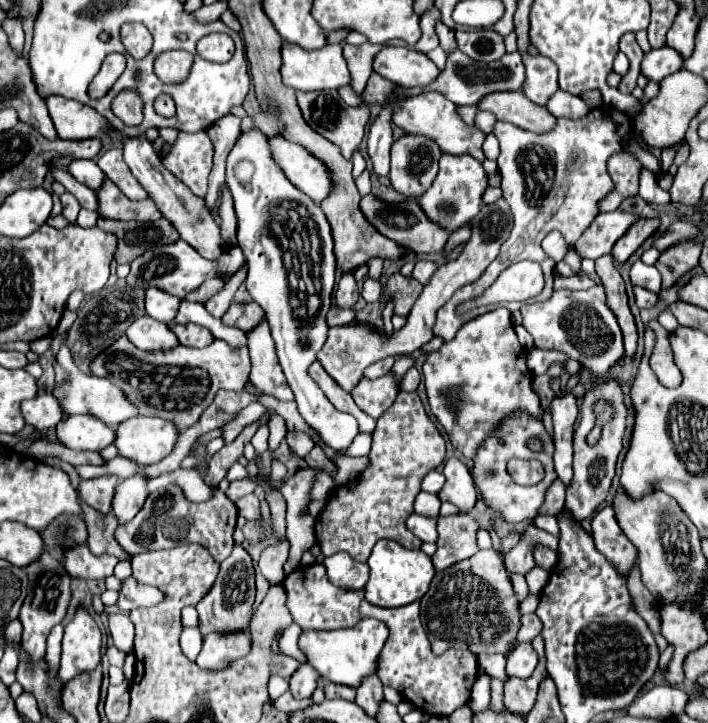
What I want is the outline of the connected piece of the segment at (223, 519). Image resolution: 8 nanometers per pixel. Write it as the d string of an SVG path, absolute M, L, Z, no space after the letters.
M168 486L166 490L156 490L156 492L148 494L142 510L134 516L134 520L128 522L126 526L118 526L118 530L116 530L118 544L134 556L140 552L174 548L178 544L186 544L186 542L198 542L198 544L204 544L206 548L210 548L210 554L214 556L216 562L226 560L226 556L234 548L232 532L236 526L236 506L218 488L214 488L214 492L216 492L214 498L204 504L188 502L178 486Z

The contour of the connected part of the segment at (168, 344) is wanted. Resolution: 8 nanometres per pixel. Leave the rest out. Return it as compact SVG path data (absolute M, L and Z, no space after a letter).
M150 316L138 318L128 328L126 334L132 340L132 344L136 344L138 348L144 348L144 350L170 350L180 344L168 324L158 322Z

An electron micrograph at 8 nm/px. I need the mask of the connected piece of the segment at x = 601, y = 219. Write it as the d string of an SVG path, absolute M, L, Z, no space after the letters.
M614 210L614 212L602 212L584 232L584 236L574 244L576 252L582 258L596 260L604 254L610 254L612 246L618 242L620 236L626 234L626 230L636 224L642 216L640 214L630 214L624 210Z

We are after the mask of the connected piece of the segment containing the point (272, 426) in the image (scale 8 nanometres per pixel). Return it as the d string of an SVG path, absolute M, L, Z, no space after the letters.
M274 414L270 420L268 420L268 429L269 429L269 438L268 438L268 450L272 452L272 450L276 450L278 448L278 444L284 440L284 436L286 436L286 422L278 416L278 414Z

